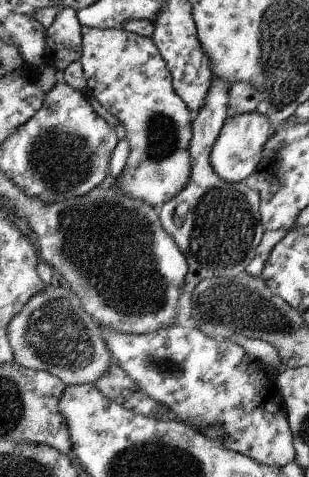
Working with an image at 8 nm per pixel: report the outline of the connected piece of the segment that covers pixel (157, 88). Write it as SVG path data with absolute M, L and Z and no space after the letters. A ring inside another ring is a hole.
M82 27L82 47L80 59L83 74L88 86L88 97L97 99L97 102L105 109L108 110L123 126L124 137L130 148L130 155L127 159L123 172L119 178L111 180L111 183L116 188L120 188L122 192L128 194L131 198L142 200L150 205L157 205L160 207L167 201L173 200L173 197L179 194L188 184L189 177L192 176L191 165L191 140L192 140L192 121L193 113L188 109L187 103L183 101L179 94L176 93L173 82L172 73L167 67L167 63L163 59L160 51L157 50L156 43L151 38L142 37L141 35L125 31L125 29L96 29L89 27Z

